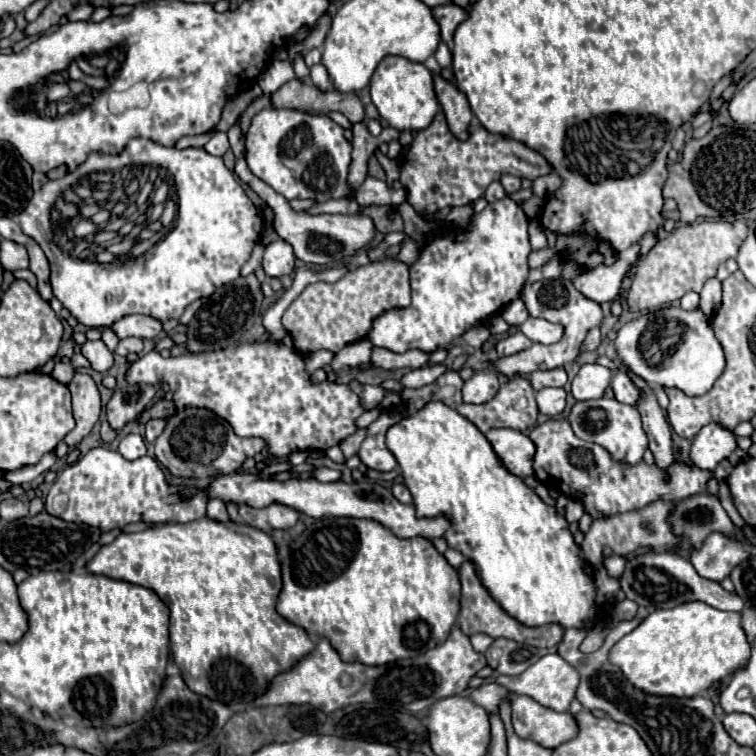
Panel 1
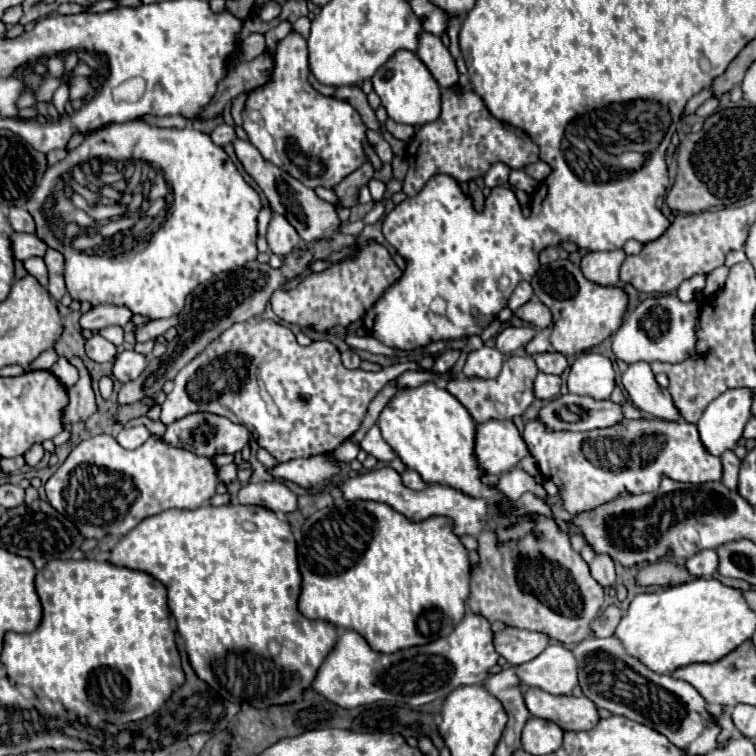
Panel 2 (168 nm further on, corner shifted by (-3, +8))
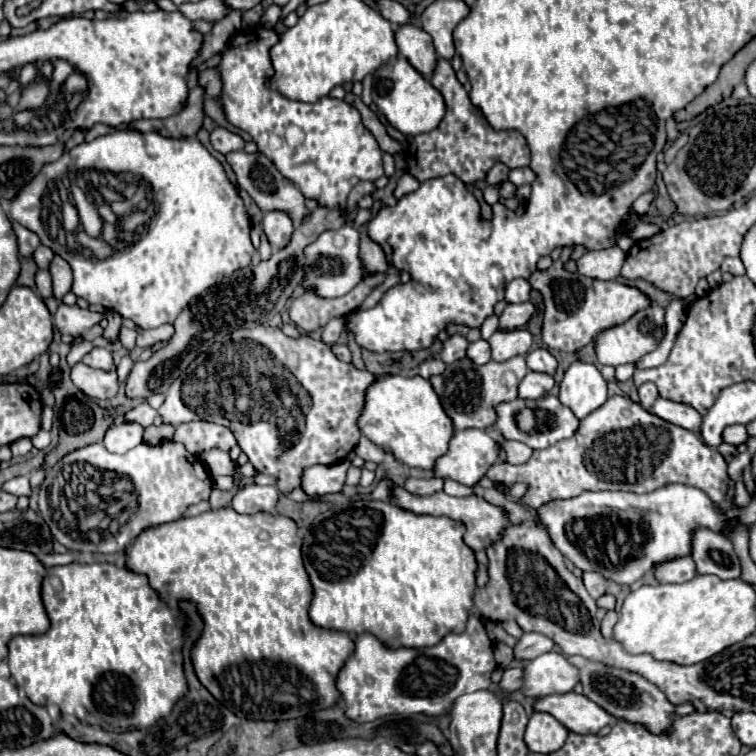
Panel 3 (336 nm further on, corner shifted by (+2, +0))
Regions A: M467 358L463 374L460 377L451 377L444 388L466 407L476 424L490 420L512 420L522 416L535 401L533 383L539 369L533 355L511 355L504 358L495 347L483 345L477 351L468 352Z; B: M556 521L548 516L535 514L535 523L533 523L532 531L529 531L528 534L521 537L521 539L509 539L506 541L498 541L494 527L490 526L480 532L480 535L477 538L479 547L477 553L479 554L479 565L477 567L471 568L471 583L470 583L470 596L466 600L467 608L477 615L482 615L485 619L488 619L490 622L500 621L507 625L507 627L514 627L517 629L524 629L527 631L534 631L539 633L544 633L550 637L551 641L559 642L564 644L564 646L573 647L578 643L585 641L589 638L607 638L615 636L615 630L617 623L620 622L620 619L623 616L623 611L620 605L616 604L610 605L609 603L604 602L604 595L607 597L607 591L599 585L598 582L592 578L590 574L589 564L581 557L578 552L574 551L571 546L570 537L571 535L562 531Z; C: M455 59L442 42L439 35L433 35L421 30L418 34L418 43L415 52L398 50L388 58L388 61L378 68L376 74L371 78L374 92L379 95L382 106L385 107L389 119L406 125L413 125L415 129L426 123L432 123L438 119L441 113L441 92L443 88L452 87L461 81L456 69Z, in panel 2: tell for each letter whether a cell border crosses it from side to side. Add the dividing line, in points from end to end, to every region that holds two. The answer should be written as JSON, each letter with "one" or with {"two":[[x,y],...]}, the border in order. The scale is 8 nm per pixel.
{"A":{"two":[[505,358],[494,378],[462,374]]},"B":{"two":[[606,604],[594,617],[590,625],[594,636]]},"C":{"two":[[415,52],[427,70],[442,88]]}}

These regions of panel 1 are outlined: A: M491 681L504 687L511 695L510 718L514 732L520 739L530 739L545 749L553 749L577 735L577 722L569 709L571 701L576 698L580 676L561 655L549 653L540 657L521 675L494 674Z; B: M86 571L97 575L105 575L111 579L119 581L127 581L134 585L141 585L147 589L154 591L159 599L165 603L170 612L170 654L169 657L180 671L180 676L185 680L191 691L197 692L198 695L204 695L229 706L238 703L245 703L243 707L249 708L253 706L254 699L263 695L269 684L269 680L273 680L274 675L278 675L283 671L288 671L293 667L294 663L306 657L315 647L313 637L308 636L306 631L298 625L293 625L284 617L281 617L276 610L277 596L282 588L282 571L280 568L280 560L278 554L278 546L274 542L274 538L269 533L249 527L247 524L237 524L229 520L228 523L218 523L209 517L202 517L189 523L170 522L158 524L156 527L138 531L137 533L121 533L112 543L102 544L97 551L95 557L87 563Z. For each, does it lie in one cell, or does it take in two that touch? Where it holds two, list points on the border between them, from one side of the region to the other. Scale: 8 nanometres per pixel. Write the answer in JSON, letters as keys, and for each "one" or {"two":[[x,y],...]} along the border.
{"A":{"two":[[511,695],[526,694],[544,706],[557,711],[568,712]]},"B":"one"}

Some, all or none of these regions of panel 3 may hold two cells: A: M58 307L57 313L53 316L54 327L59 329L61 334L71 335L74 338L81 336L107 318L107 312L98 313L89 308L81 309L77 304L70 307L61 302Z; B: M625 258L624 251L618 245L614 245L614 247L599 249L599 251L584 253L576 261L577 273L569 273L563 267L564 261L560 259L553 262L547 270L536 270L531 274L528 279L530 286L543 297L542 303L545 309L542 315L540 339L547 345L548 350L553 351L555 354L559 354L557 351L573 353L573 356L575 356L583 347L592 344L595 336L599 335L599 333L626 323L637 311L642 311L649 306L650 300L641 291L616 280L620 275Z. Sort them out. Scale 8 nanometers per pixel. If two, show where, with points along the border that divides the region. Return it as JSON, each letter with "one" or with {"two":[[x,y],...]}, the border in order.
{"A":"one","B":{"two":[[577,272],[600,280],[615,280]]}}

